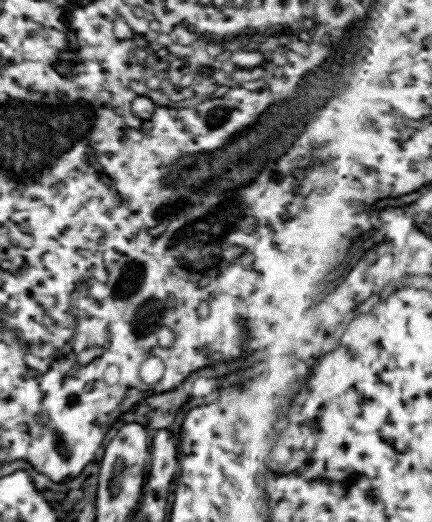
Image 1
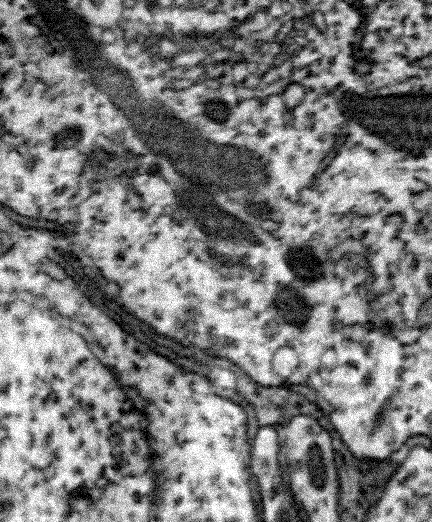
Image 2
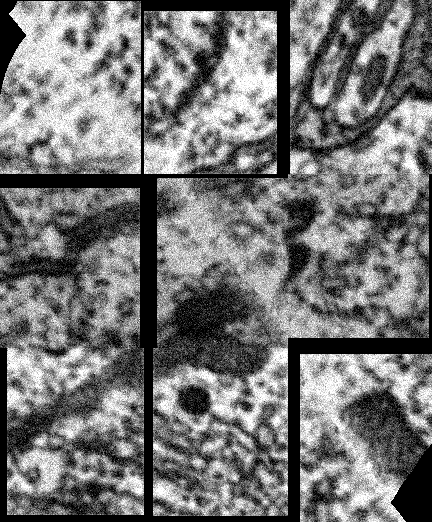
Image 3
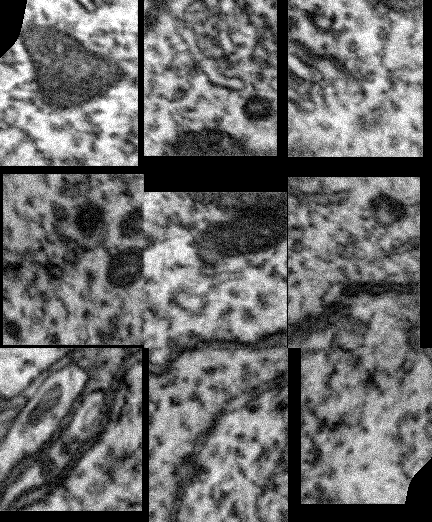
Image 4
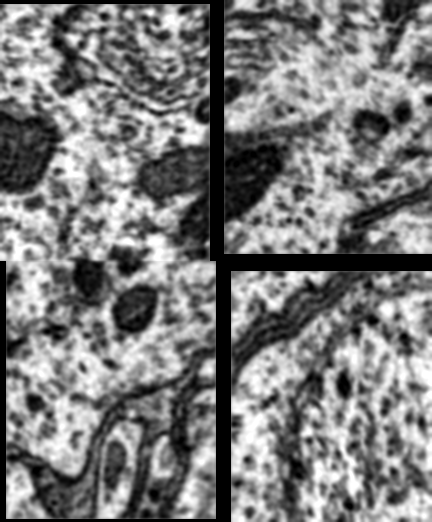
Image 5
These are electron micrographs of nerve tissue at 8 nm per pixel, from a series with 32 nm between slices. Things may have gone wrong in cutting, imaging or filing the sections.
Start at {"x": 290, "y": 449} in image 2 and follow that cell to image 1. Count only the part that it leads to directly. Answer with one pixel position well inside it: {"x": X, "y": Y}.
{"x": 121, "y": 478}

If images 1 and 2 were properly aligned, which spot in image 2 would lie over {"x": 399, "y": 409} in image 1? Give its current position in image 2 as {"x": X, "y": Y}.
{"x": 39, "y": 427}

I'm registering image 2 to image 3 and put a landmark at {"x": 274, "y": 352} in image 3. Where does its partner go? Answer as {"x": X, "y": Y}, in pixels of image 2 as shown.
{"x": 279, "y": 181}

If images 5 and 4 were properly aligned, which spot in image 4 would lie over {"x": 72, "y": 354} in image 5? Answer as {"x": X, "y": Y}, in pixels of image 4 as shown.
{"x": 62, "y": 296}

